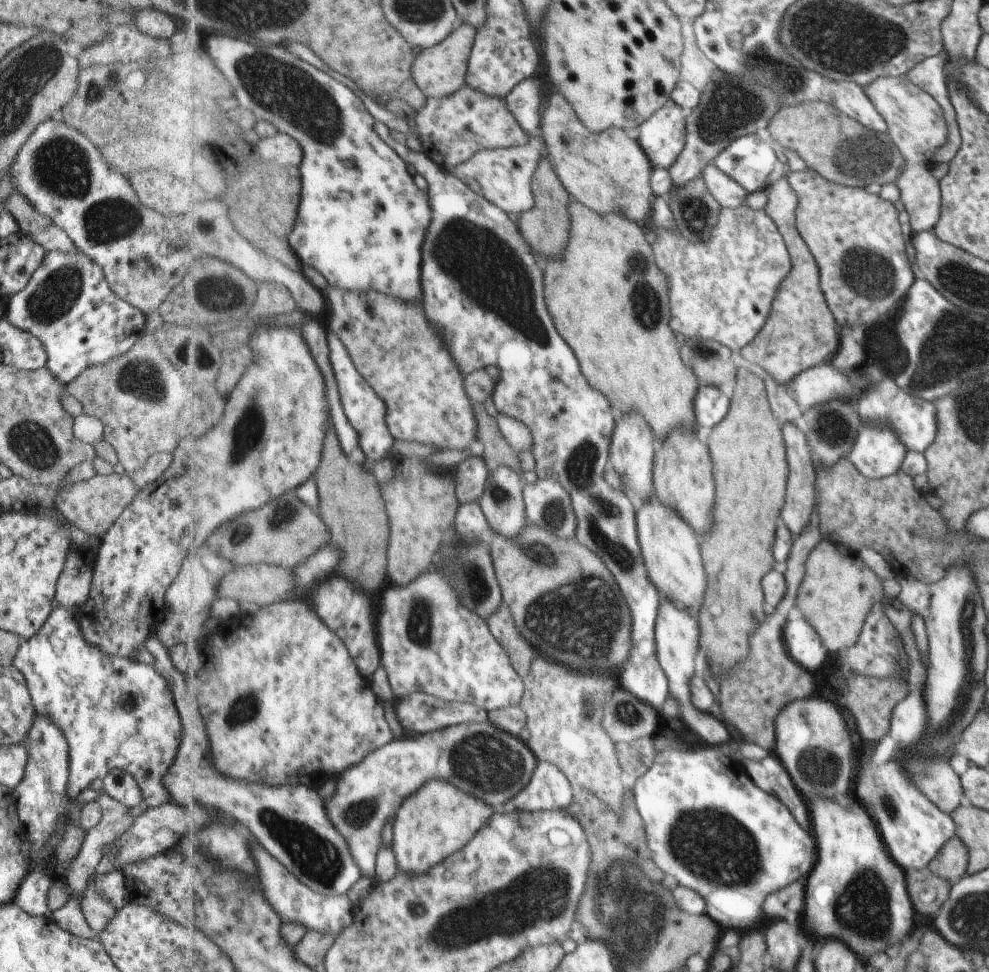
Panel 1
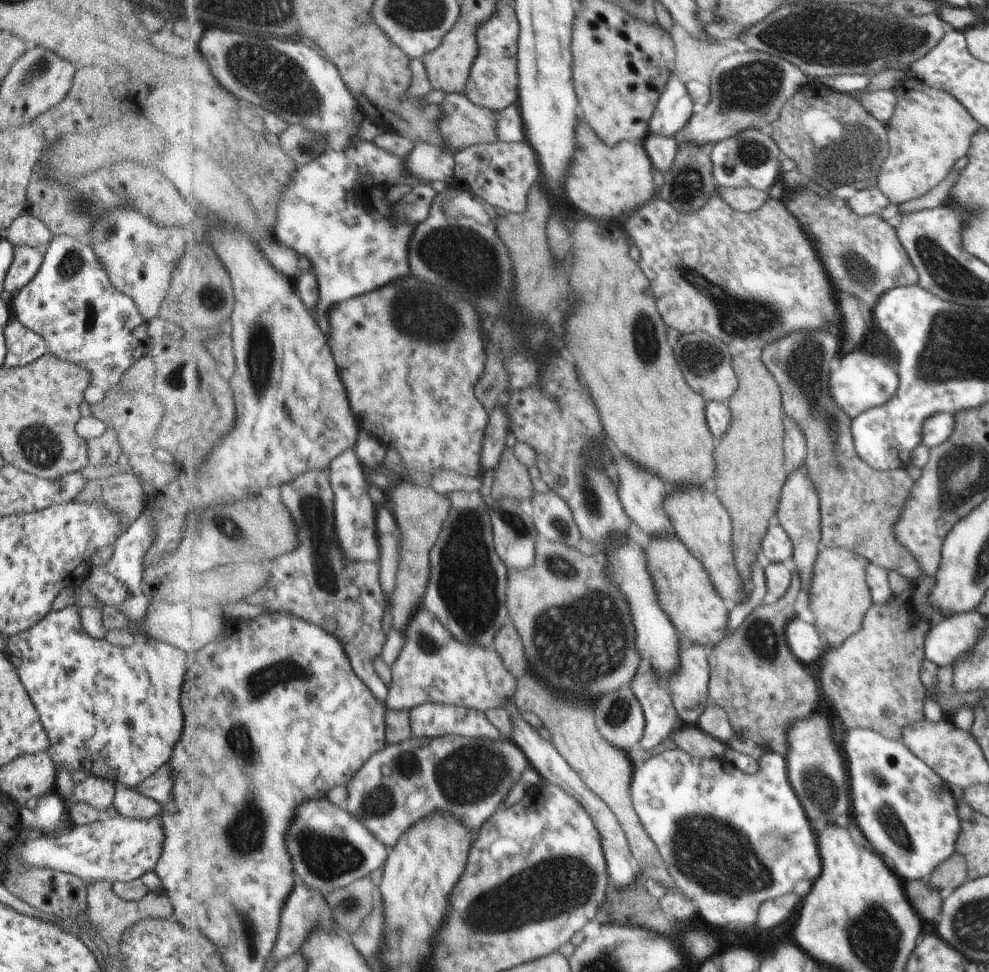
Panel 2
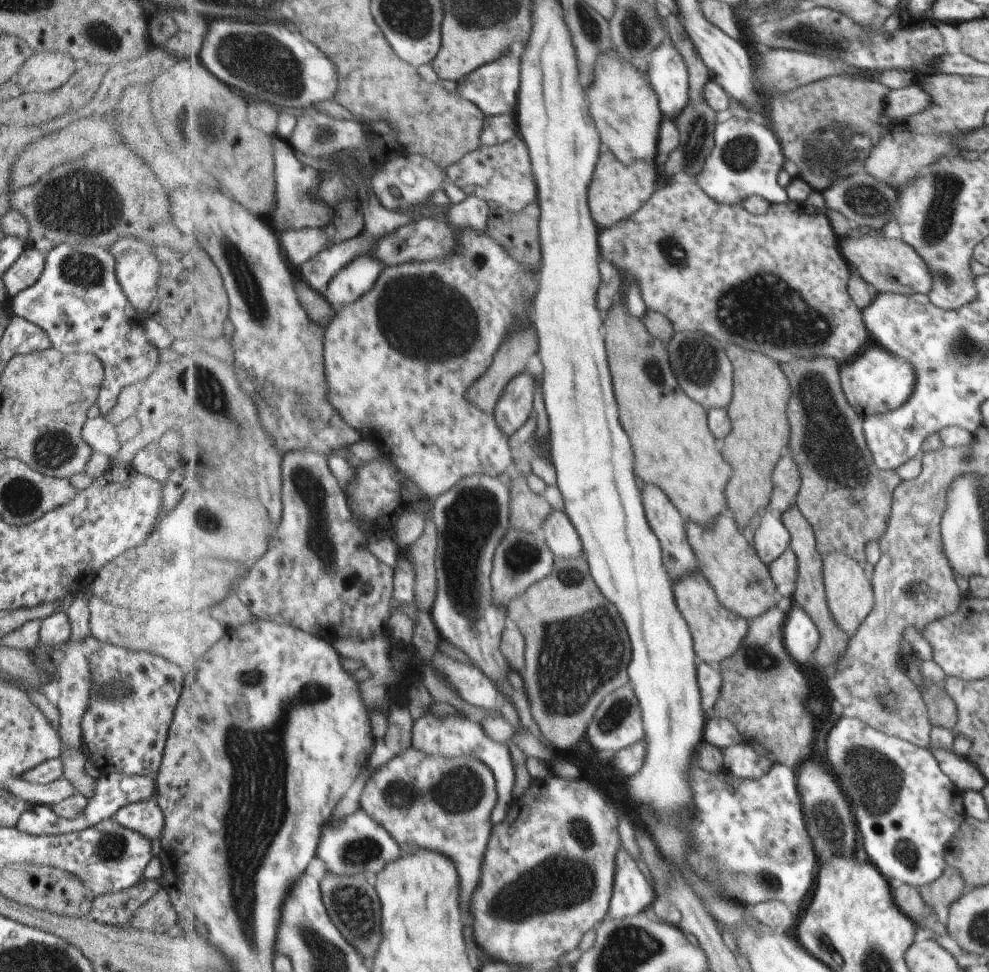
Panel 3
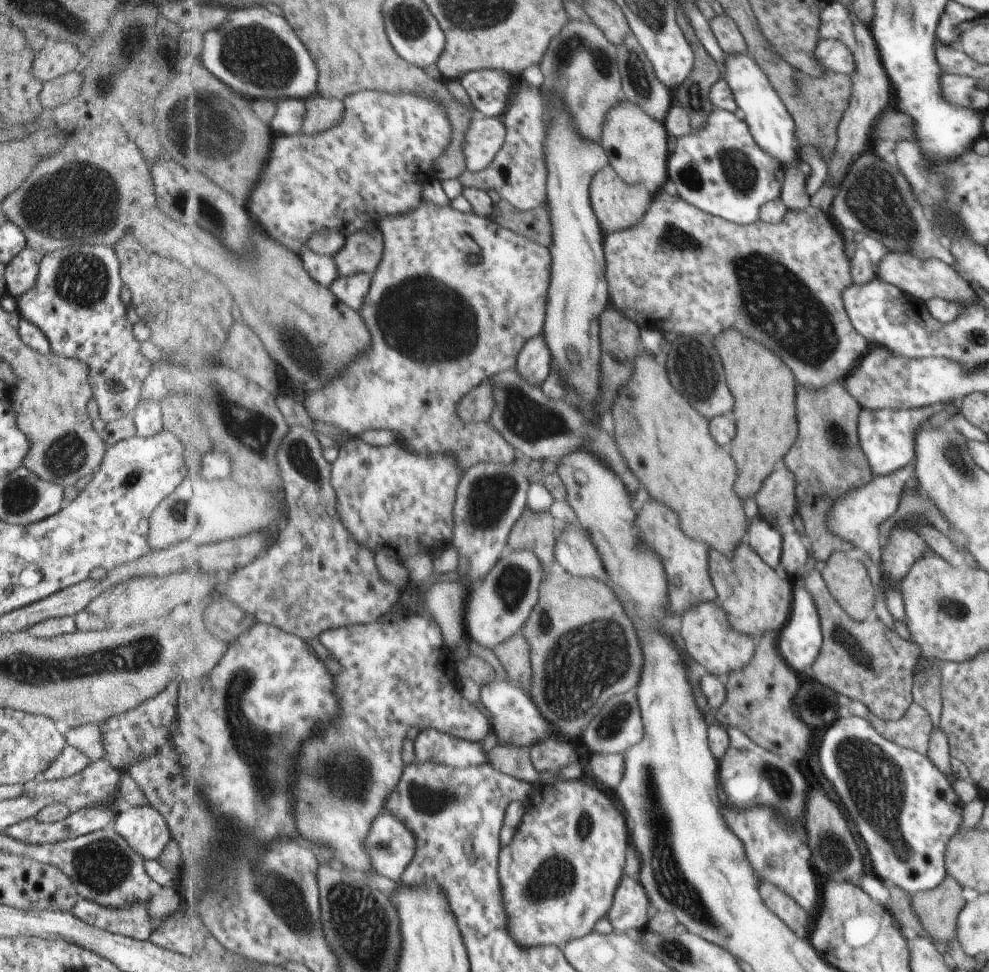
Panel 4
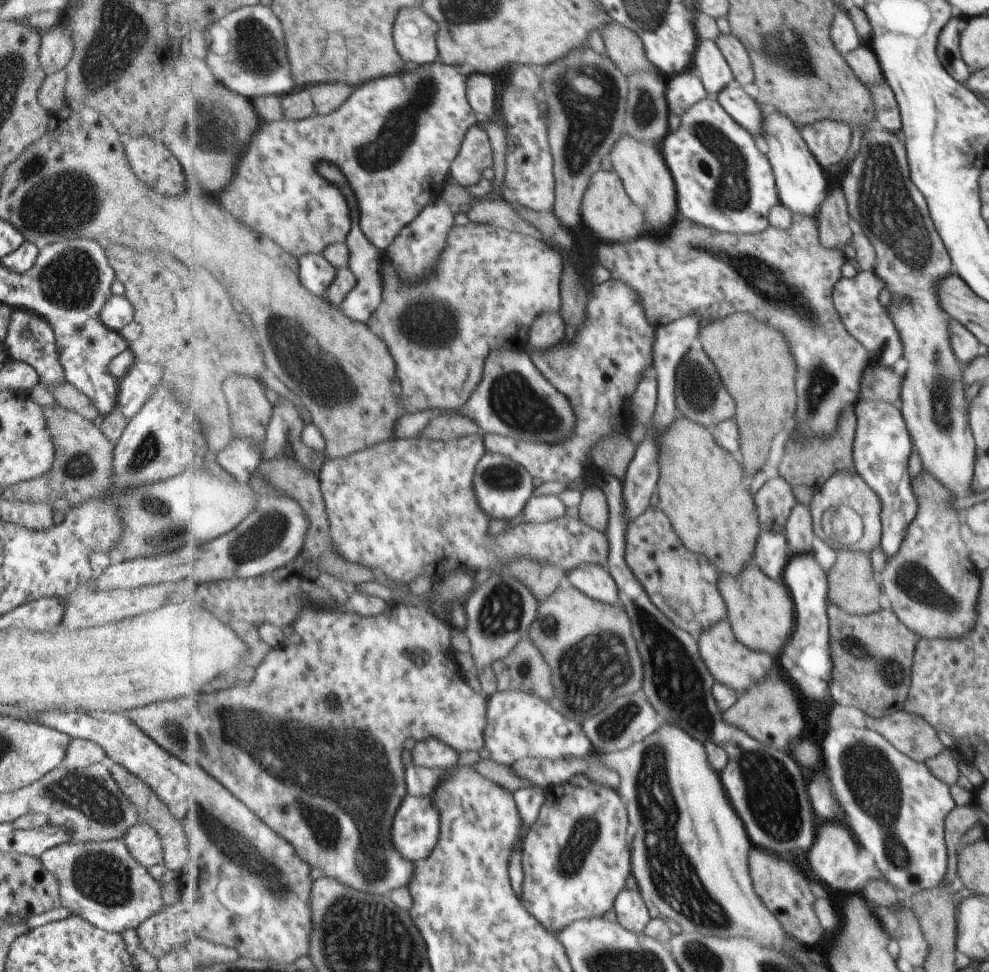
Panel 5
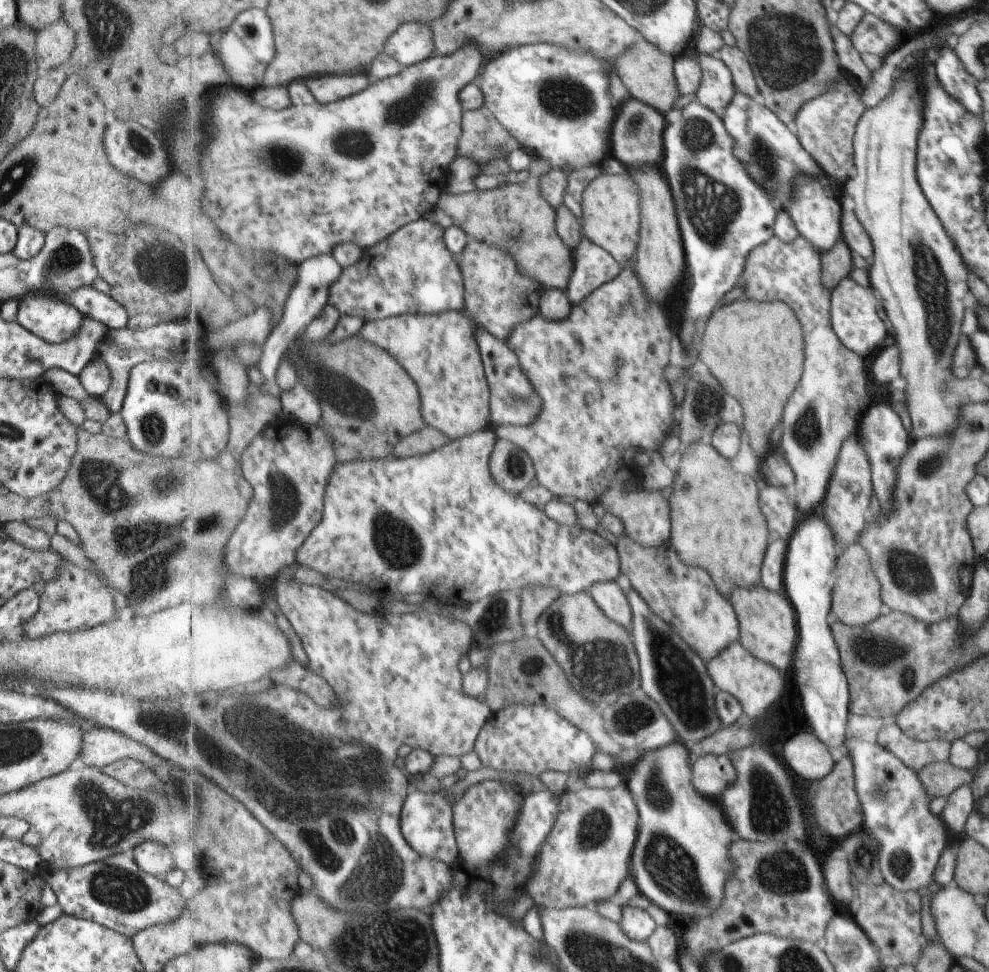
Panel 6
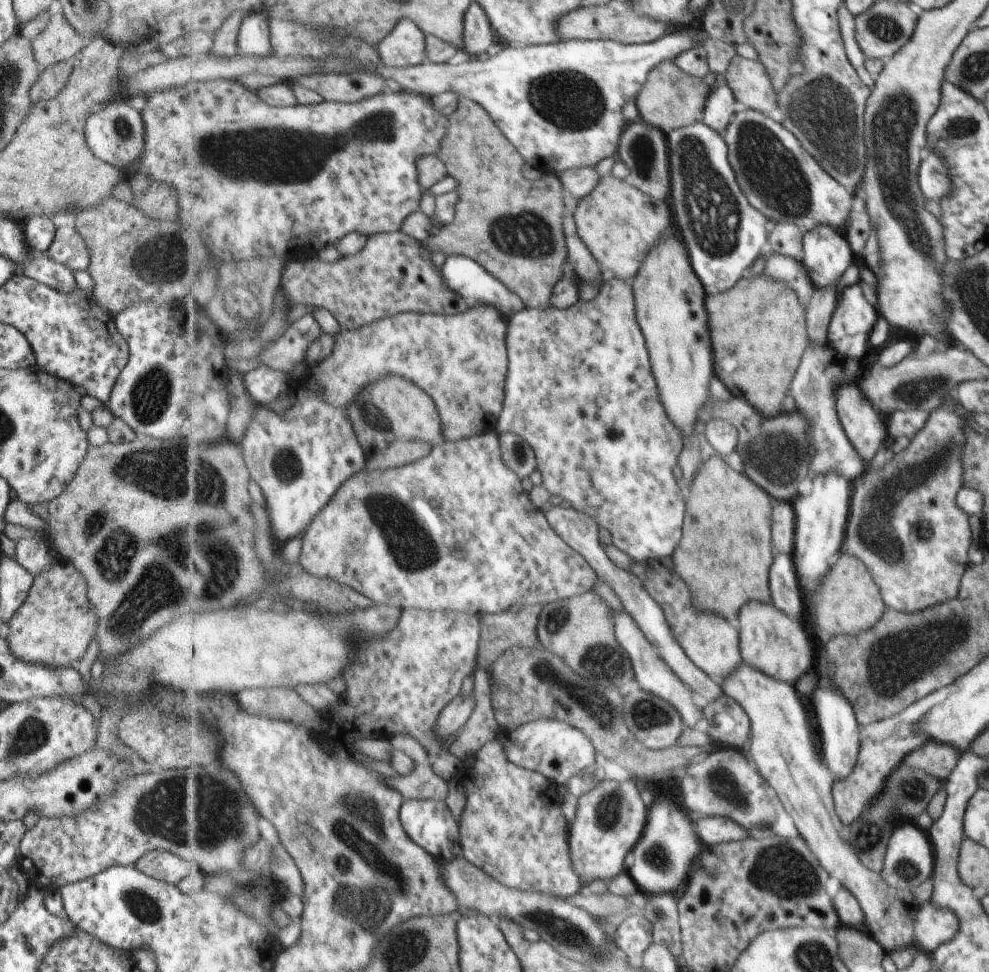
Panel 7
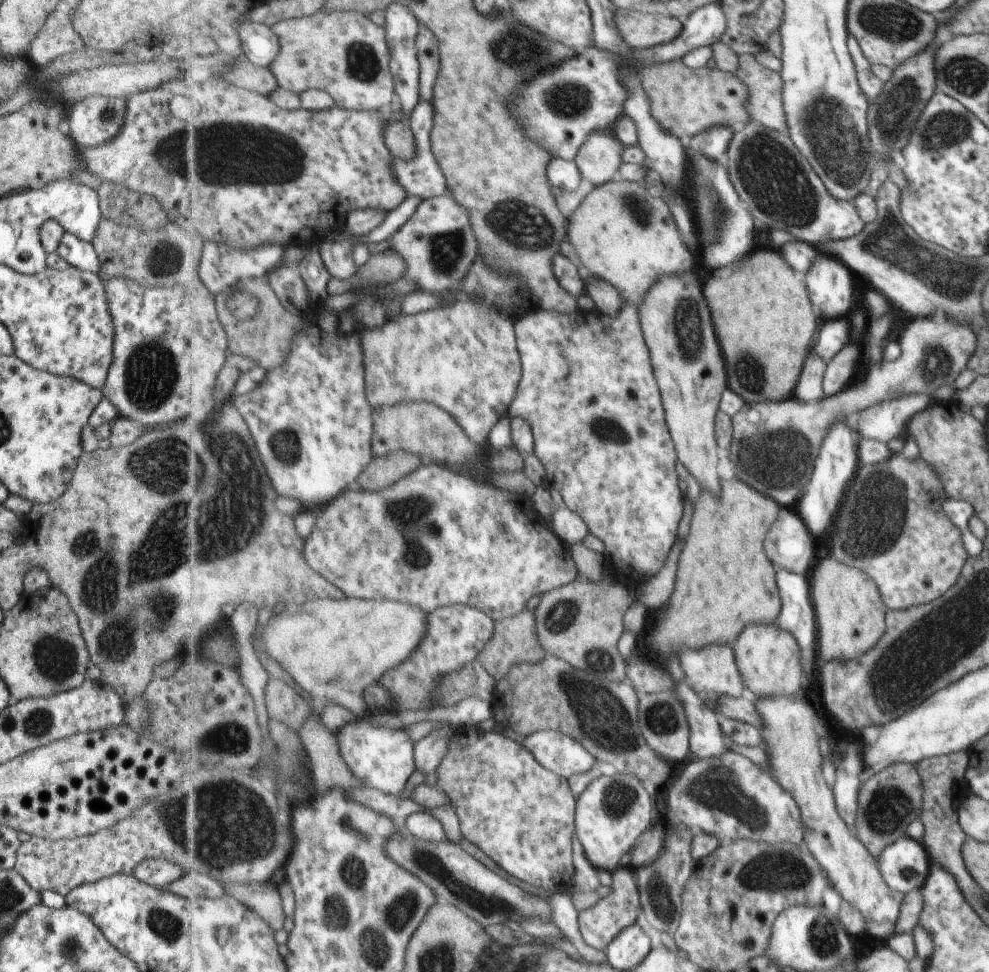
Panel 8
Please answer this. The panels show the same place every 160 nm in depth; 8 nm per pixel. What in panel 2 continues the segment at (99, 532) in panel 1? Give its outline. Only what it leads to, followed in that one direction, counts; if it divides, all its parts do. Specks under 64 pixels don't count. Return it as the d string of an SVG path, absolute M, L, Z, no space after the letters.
M128 472L85 481L72 499L76 503L96 504L98 511L120 522L116 536L122 535L133 524L147 504L147 495L143 493L138 478Z

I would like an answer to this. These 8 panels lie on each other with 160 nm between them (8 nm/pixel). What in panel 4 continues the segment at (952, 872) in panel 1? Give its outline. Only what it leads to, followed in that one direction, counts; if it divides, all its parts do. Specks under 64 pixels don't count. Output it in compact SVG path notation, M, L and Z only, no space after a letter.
M947 875L937 887L930 888L929 891L917 891L907 897L921 927L931 938L937 940L935 944L939 944L940 950L956 936L957 916L965 906L961 890L958 881Z

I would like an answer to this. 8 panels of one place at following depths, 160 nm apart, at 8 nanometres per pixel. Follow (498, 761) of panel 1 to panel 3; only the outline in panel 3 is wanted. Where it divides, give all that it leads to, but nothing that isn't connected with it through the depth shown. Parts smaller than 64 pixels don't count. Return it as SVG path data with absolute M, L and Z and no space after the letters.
M411 747L394 756L387 764L376 768L372 777L366 779L360 794L361 810L386 828L401 845L402 850L437 851L453 858L463 880L463 896L469 906L471 894L481 887L482 868L486 850L494 830L494 808L498 806L499 784L494 772L478 756L442 757L428 755Z

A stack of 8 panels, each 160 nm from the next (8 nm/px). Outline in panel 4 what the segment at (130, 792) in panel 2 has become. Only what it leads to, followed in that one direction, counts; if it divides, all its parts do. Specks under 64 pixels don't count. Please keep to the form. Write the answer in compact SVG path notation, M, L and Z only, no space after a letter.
M150 805L117 812L113 826L116 833L144 860L156 860L171 839L163 817Z

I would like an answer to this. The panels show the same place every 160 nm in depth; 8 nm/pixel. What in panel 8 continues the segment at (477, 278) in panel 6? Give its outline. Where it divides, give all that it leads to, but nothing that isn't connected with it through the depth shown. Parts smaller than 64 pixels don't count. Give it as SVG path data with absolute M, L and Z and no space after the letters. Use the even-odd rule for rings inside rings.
M457 300L452 305L446 307L437 307L412 315L399 315L396 319L387 321L383 326L366 329L363 333L362 348L365 349L367 356L367 364L365 364L365 372L367 372L367 392L371 392L369 400L373 406L393 406L399 403L409 403L411 401L424 400L435 403L455 417L455 420L463 427L465 434L476 443L487 444L492 428L504 417L509 416L510 406L514 402L515 395L518 394L518 386L522 377L522 358L518 351L518 342L516 339L516 326L514 317L505 314L499 309L490 309L477 303L471 303L469 300ZM377 356L385 356L385 364L383 368L375 368L379 364L375 364Z

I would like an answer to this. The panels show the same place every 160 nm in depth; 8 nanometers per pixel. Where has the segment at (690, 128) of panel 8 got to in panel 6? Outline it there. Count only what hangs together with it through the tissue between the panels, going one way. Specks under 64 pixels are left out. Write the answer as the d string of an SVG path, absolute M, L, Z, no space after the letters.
M644 39L615 59L616 72L629 94L659 109L664 115L673 108L675 100L681 96L675 72L675 61L675 56L664 53L658 46Z

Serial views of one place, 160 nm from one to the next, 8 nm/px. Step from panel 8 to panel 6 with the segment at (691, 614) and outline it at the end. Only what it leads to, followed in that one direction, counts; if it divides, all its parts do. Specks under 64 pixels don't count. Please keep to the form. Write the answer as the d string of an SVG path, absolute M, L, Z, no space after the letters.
M694 442L682 451L682 456L671 494L672 544L685 564L707 568L719 590L729 599L735 587L749 588L762 582L762 566L771 538L766 513L759 506L759 486L755 482L759 479L756 475L735 472L730 459L724 457L711 443Z

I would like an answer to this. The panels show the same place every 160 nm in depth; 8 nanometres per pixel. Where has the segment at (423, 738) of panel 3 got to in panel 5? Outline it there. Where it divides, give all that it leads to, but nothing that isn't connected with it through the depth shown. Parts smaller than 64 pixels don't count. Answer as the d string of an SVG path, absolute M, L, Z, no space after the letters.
M427 738L415 744L414 764L428 769L451 769L460 762L460 752L438 738Z

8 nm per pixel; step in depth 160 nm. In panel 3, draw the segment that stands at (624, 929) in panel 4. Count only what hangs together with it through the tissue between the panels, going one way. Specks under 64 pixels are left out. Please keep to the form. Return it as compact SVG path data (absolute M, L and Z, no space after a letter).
M621 840L621 847L619 847L617 856L617 872L615 873L614 880L614 894L610 902L610 918L624 920L626 916L637 916L637 913L643 912L645 908L649 906L649 904L653 904L653 902L655 902L655 900L657 899L657 894L654 890L654 885L651 884L651 880L647 879L648 878L645 878L645 873L640 869L640 866L637 864L635 857L625 847L622 846Z

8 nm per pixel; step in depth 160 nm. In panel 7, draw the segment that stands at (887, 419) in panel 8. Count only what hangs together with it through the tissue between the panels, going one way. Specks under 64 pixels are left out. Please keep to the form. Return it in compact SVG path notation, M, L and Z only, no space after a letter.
M849 381L842 386L847 391L838 403L837 416L842 421L845 434L853 448L857 452L863 452L862 458L867 466L869 458L881 446L886 428L883 428L881 418L863 396L859 384Z

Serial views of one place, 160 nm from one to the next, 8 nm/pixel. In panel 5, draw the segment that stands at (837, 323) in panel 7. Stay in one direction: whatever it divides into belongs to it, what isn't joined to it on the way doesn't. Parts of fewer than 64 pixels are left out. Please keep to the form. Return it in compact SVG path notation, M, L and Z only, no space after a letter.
M859 271L851 278L842 278L834 290L834 303L841 315L844 325L851 333L855 340L862 344L867 352L871 354L879 354L881 348L885 346L885 342L895 334L897 336L898 329L889 320L890 313L885 310L877 296L881 292L883 284L881 279L877 278L874 271Z

